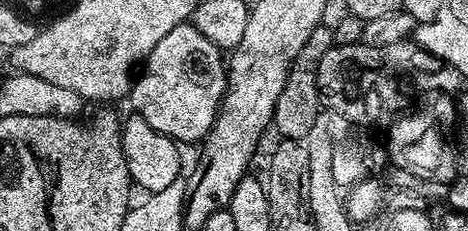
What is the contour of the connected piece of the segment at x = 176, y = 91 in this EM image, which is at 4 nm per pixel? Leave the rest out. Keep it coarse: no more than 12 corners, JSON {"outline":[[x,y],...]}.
{"outline":[[195,26],[161,36],[129,102],[157,132],[199,144],[226,88]]}

